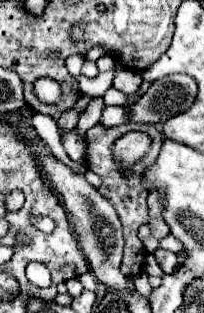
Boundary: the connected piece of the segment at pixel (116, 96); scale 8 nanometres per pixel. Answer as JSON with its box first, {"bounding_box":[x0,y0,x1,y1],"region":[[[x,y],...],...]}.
{"bounding_box":[103,87,127,105],"region":[[[111,87],[111,89],[105,91],[103,101],[105,101],[105,105],[125,105],[127,103],[127,95],[123,95],[121,91],[117,91],[115,87]]]}

